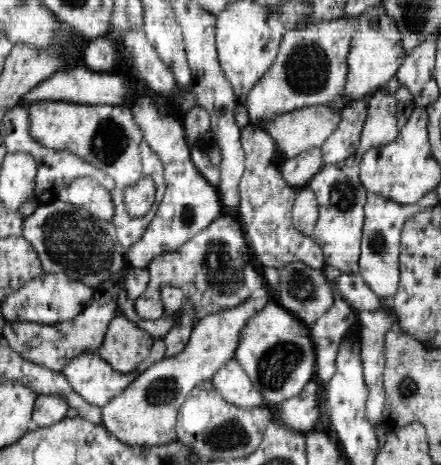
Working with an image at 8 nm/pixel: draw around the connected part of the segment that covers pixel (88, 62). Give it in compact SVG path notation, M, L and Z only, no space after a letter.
M109 35L95 38L95 41L89 42L89 46L85 48L82 66L101 73L116 71L117 52L120 52L117 44L111 41Z

